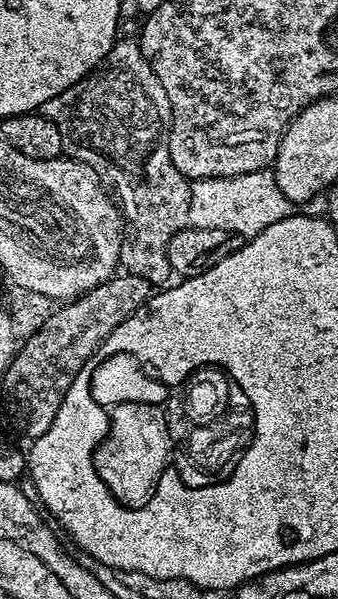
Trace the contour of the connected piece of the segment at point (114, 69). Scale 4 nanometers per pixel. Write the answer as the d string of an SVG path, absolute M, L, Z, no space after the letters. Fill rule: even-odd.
M116 40L109 55L105 55L96 69L73 83L73 87L61 91L61 95L49 99L43 104L41 112L44 117L57 123L64 154L93 167L100 181L117 198L125 222L120 266L130 276L145 279L153 287L166 286L173 277L167 254L169 239L173 239L177 231L188 228L191 187L188 178L183 177L177 167L173 167L173 159L169 155L168 130L165 128L165 119L171 116L169 95L165 95L165 87L161 87L161 79L157 79L153 67L145 59L138 40Z

